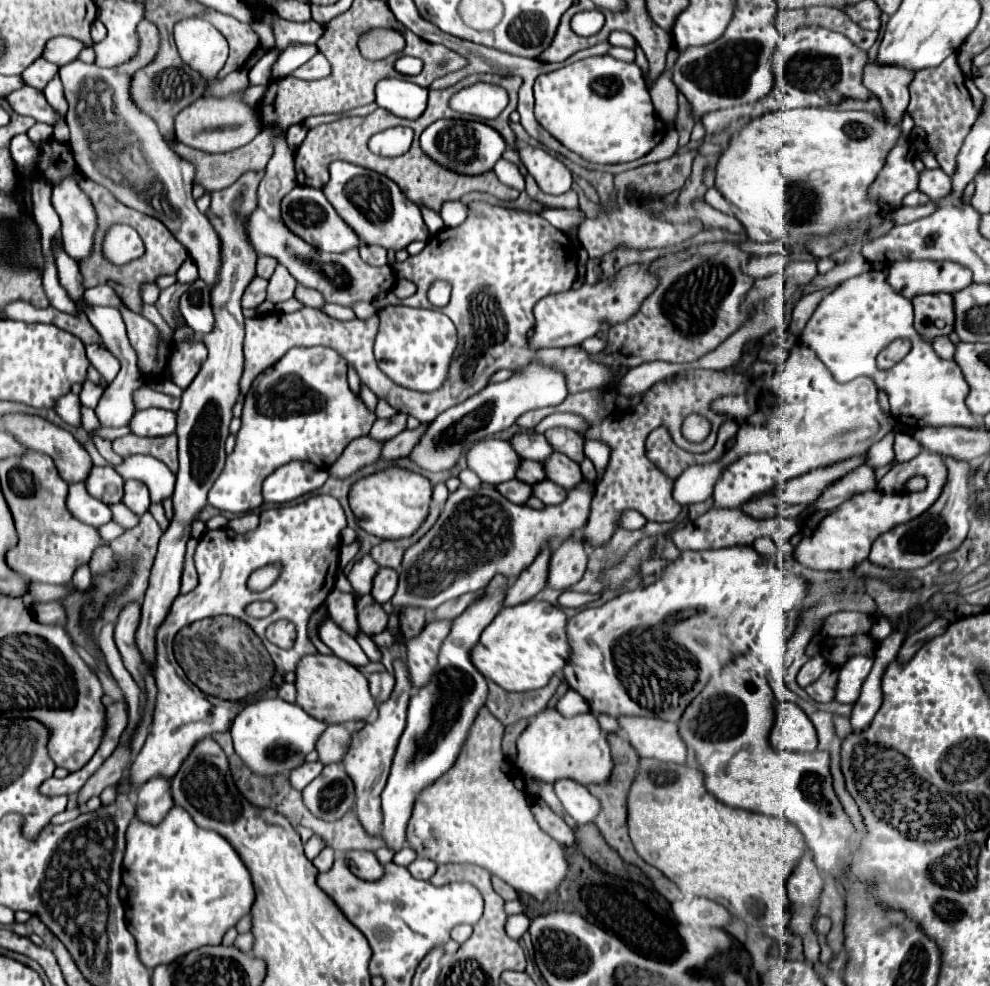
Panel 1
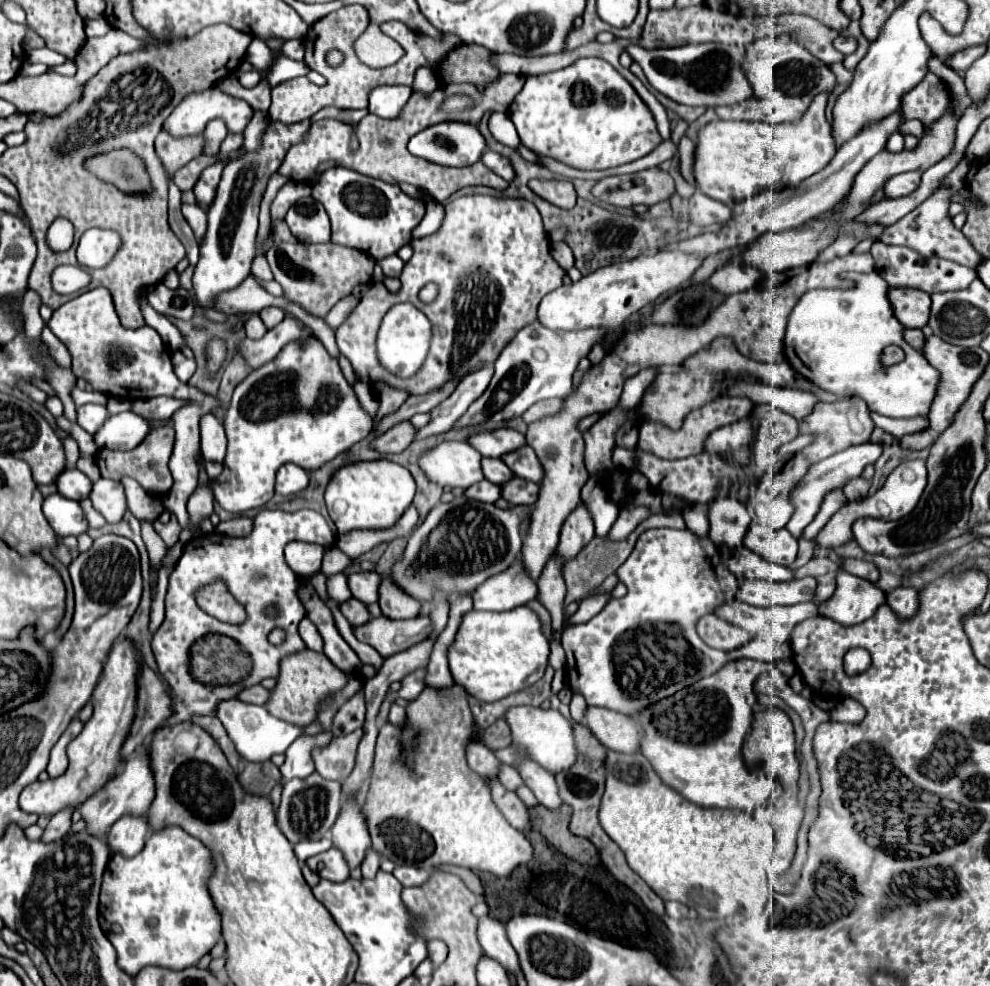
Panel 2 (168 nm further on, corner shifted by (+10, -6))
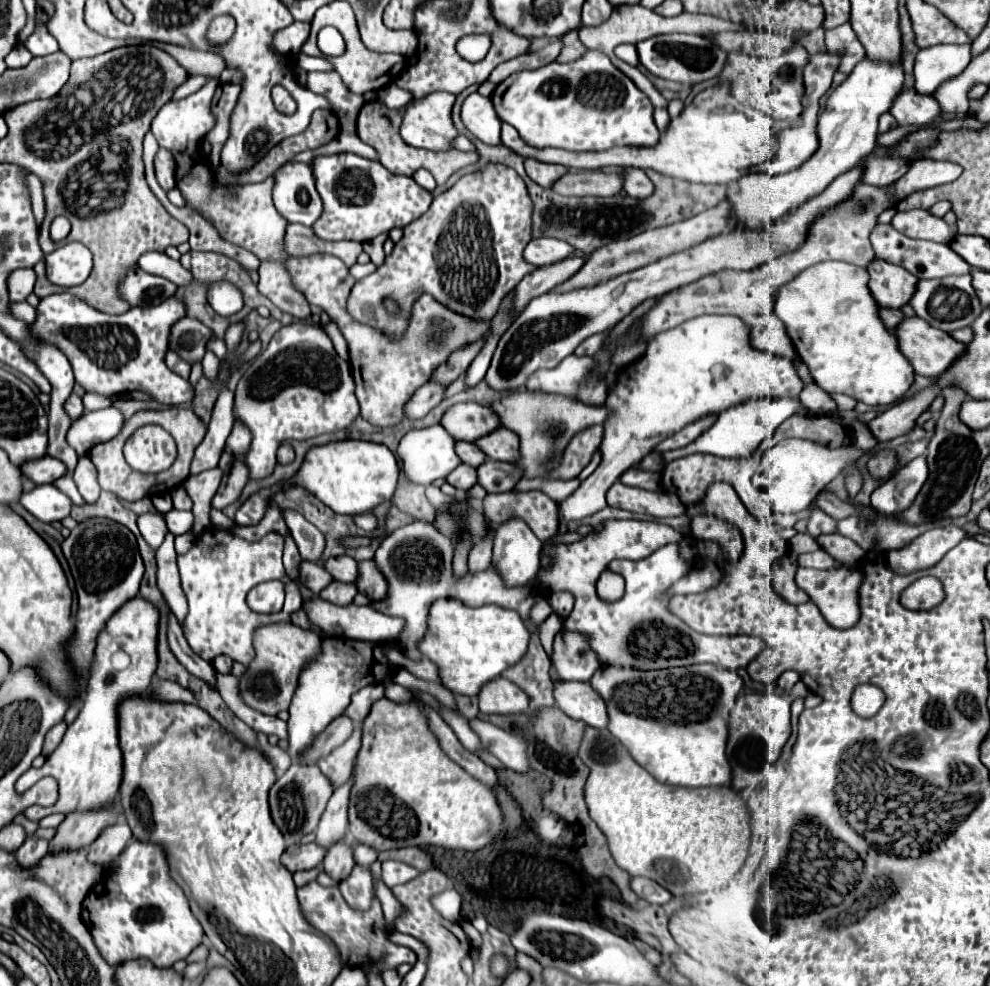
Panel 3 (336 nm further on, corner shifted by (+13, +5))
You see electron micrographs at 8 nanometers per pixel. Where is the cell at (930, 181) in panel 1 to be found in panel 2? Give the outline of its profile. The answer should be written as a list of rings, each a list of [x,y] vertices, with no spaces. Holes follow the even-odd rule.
[[[904,172],[896,174],[884,184],[884,198],[900,198],[904,194],[910,194],[920,184],[922,172]]]

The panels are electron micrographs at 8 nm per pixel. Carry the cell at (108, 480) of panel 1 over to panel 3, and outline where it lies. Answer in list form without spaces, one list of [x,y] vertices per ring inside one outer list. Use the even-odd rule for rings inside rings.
[[[45,455],[43,459],[35,459],[31,463],[21,465],[21,471],[29,479],[33,479],[37,485],[53,483],[55,479],[61,479],[67,473],[65,463],[61,463],[59,459],[51,459],[49,455]]]

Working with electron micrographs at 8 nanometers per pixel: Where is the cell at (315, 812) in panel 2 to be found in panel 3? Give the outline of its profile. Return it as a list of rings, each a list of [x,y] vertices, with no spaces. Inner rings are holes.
[[[293,763],[271,787],[269,807],[275,825],[281,829],[287,845],[297,845],[299,839],[317,829],[317,823],[327,807],[329,797],[333,795],[333,783],[321,773],[317,765],[299,765]]]

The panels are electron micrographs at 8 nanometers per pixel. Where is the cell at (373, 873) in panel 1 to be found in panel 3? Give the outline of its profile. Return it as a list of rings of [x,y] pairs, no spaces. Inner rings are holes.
[[[309,843],[309,845],[291,845],[287,847],[287,851],[283,853],[281,861],[289,871],[299,871],[299,869],[313,869],[313,867],[321,867],[323,859],[327,855],[327,849],[317,845],[317,843]]]

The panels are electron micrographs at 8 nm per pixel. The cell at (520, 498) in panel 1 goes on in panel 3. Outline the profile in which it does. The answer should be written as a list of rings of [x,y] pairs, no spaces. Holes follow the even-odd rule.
[[[459,465],[455,471],[449,473],[447,483],[451,483],[453,487],[457,487],[461,491],[469,491],[477,483],[477,469],[469,467],[469,465]]]

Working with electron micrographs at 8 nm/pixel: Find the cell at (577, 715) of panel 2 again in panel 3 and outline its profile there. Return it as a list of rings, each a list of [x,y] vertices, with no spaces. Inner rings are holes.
[[[561,631],[555,635],[553,667],[563,681],[591,681],[593,673],[599,669],[599,661],[583,635]]]

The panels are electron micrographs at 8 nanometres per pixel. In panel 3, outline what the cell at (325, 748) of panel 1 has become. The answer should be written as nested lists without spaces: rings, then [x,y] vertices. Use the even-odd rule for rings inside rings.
[[[353,723],[353,735],[343,745],[335,747],[329,755],[317,761],[323,775],[329,775],[333,787],[339,787],[349,779],[349,773],[357,759],[357,751],[361,747],[361,725],[363,723]]]

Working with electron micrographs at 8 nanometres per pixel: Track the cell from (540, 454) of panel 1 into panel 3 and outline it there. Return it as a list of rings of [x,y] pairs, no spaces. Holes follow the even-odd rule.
[[[459,403],[453,405],[445,415],[441,425],[457,439],[457,441],[477,441],[483,435],[493,433],[503,427],[501,419],[491,407],[483,407],[477,403]]]

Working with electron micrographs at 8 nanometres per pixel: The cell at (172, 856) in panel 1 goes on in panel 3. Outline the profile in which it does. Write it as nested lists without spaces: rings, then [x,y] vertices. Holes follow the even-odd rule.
[[[139,839],[129,843],[125,851],[109,863],[101,881],[87,895],[83,907],[85,919],[89,919],[87,927],[91,929],[103,959],[113,967],[137,957],[149,959],[155,967],[171,967],[175,961],[185,959],[205,937],[201,923],[197,923],[189,907],[189,899],[185,899],[185,891],[181,891],[181,885],[169,875],[169,857],[165,857],[163,847],[157,843],[145,843]]]

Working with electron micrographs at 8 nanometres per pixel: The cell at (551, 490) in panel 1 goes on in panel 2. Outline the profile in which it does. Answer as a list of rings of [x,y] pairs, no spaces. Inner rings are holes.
[[[510,478],[508,482],[500,484],[500,496],[512,506],[530,506],[538,498],[538,486],[524,478]]]

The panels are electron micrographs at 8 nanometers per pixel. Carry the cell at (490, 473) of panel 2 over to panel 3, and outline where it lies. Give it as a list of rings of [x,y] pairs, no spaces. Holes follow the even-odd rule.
[[[457,441],[457,455],[461,457],[463,463],[471,467],[479,467],[487,459],[487,455],[475,443],[465,443],[465,441]]]

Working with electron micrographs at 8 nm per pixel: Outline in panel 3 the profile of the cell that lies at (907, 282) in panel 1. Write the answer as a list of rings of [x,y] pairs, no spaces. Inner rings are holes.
[[[875,225],[875,229],[871,231],[871,245],[879,259],[905,267],[917,279],[941,279],[941,277],[949,277],[949,275],[967,275],[973,271],[969,267],[969,263],[965,263],[965,259],[961,259],[951,247],[945,247],[943,243],[911,239],[907,235],[901,235],[891,225]]]

